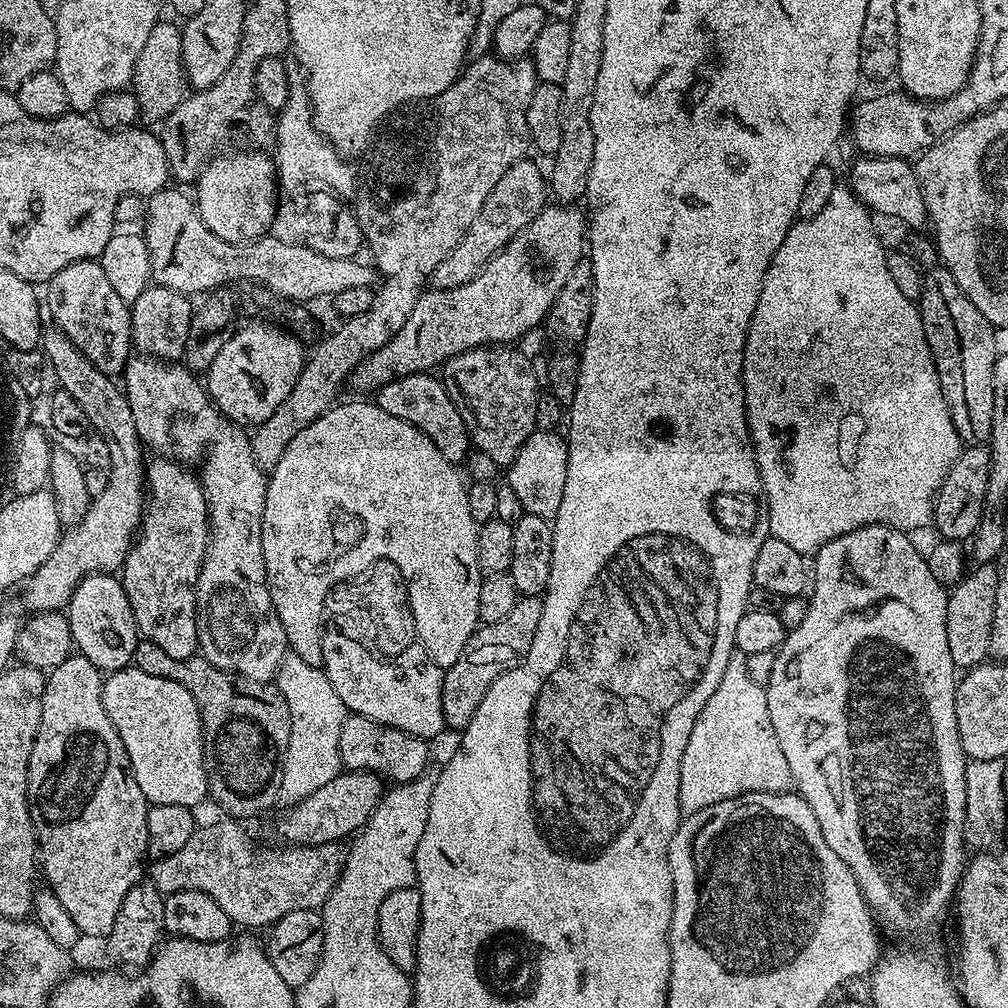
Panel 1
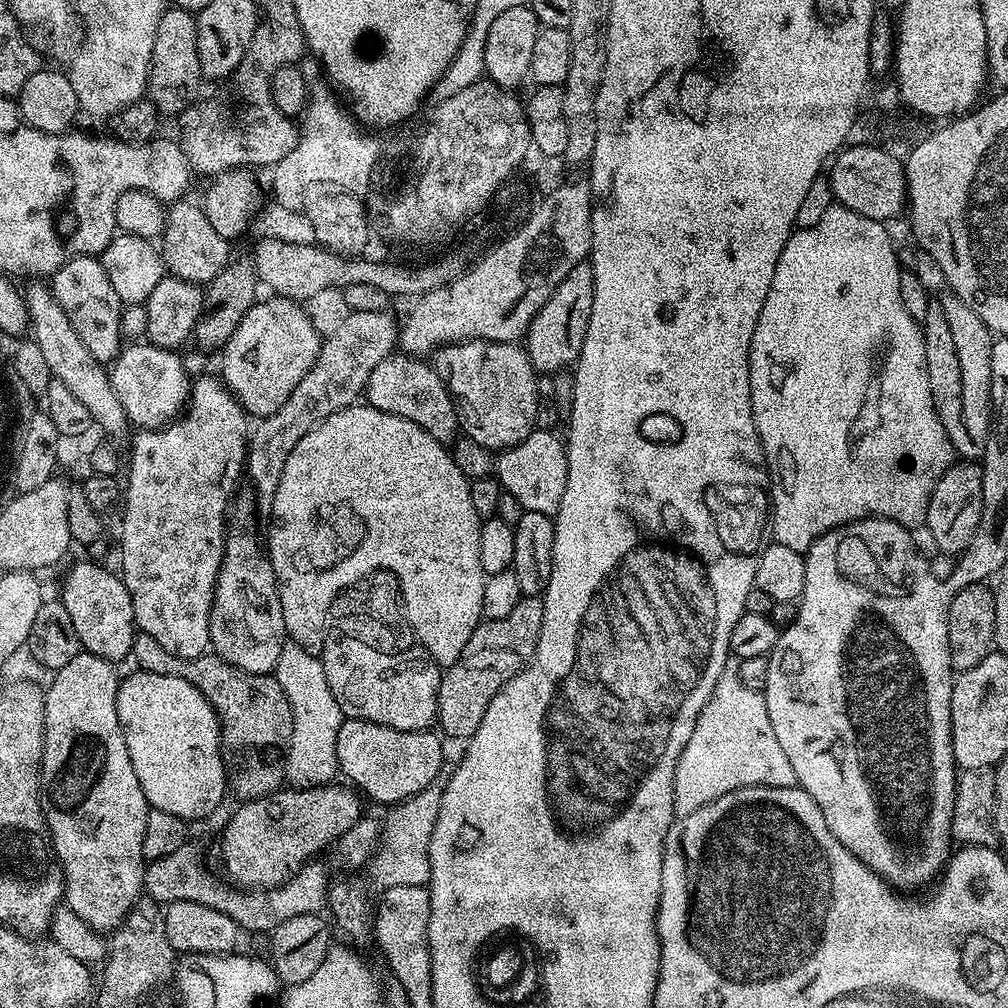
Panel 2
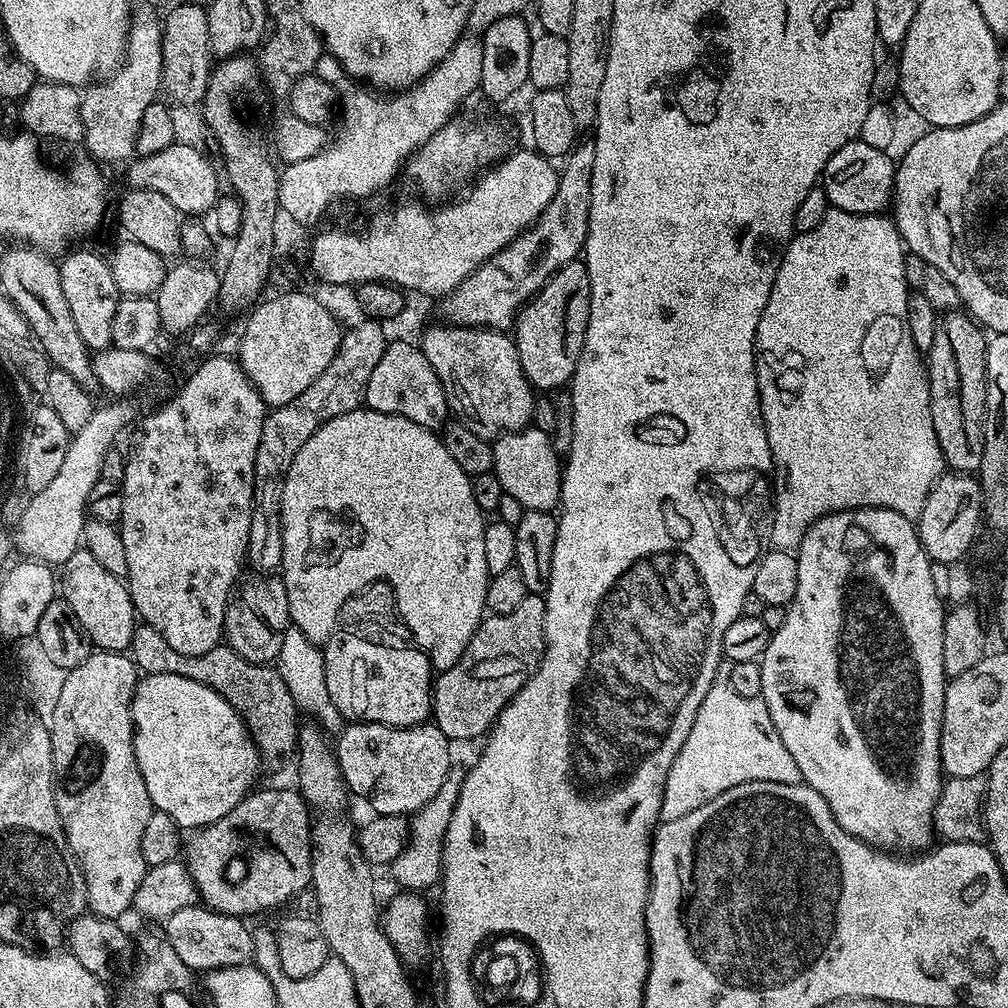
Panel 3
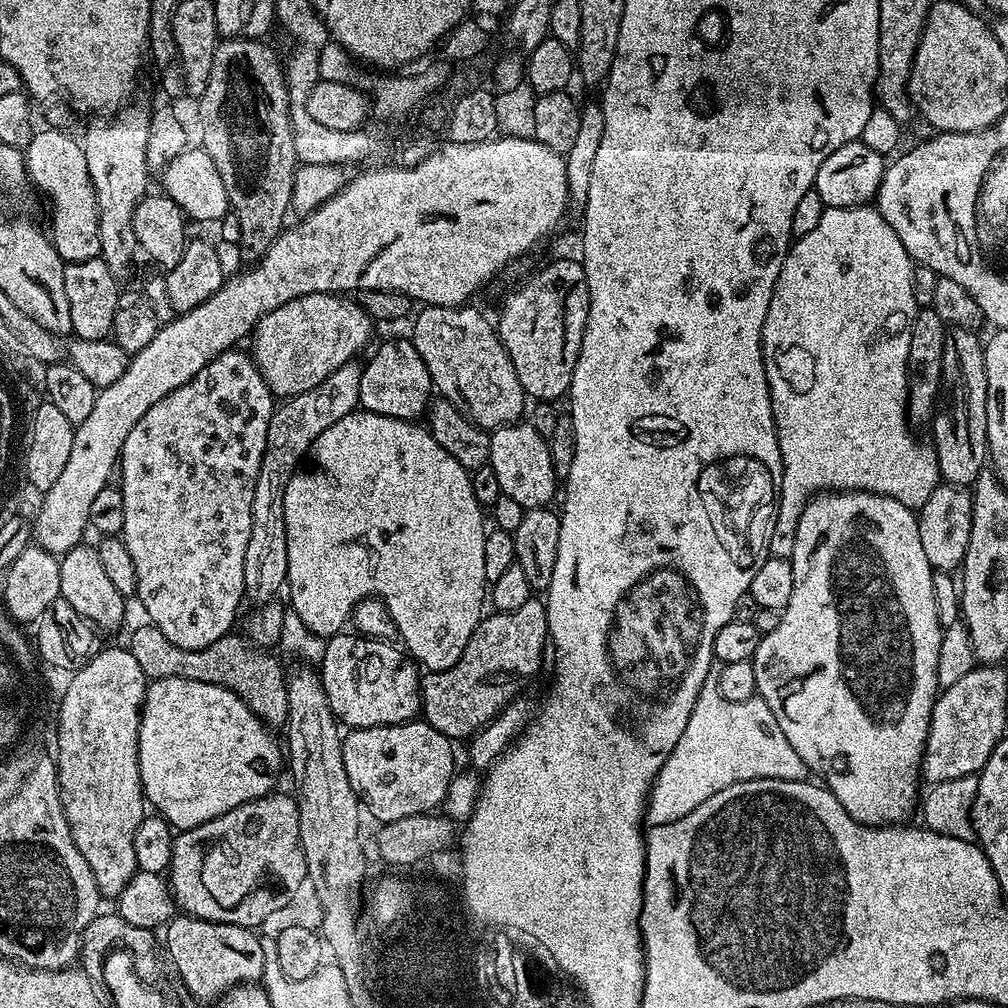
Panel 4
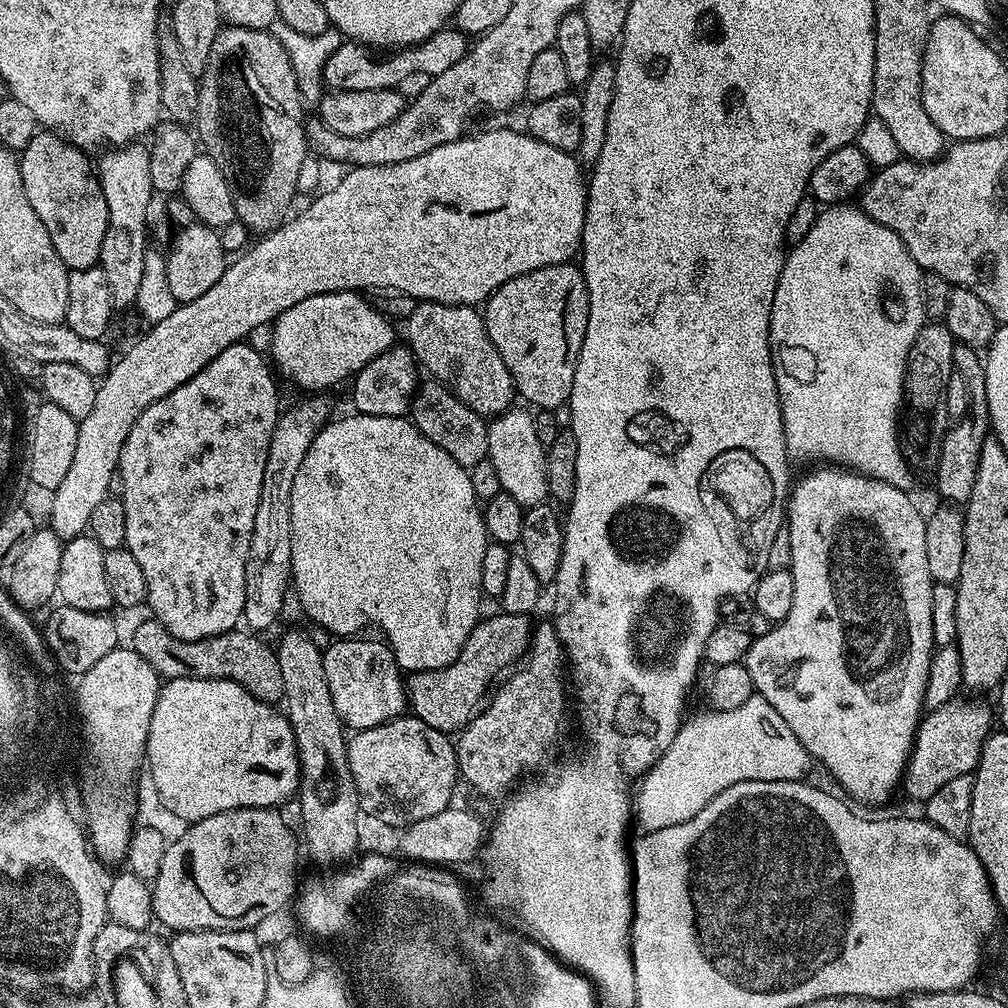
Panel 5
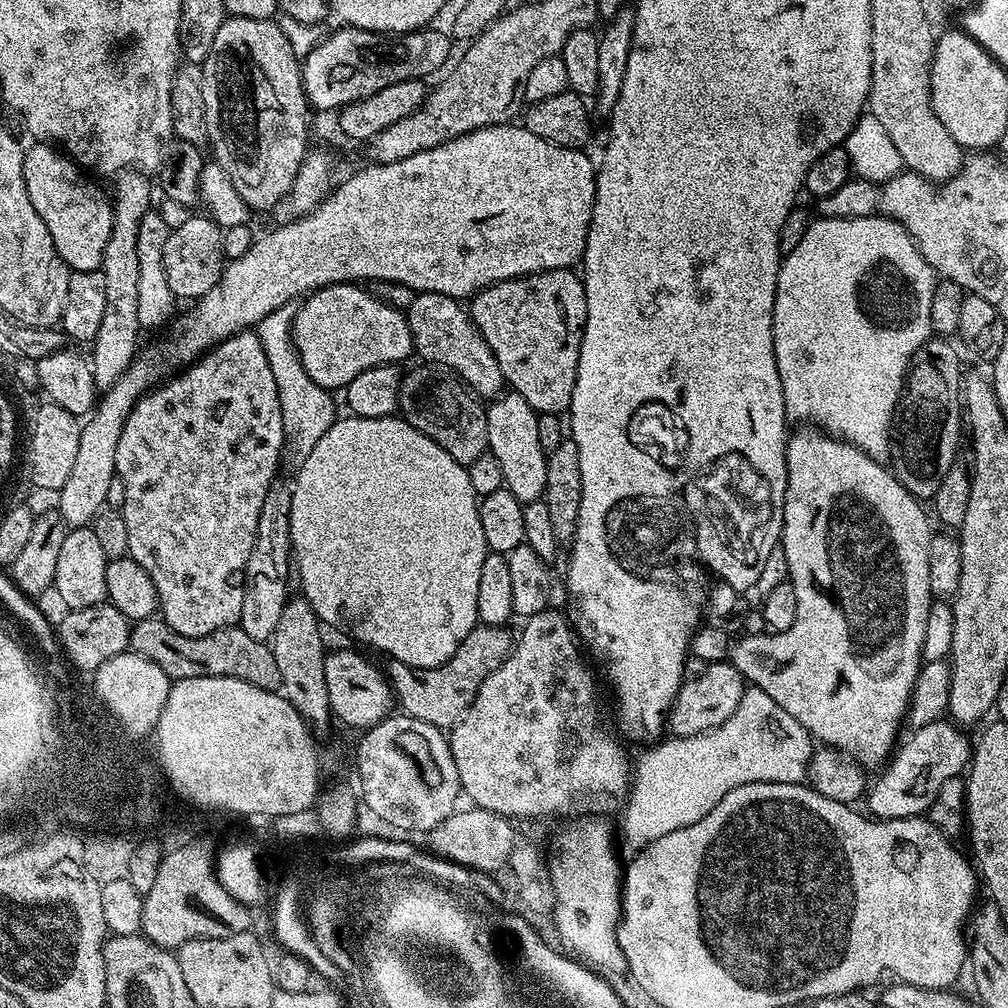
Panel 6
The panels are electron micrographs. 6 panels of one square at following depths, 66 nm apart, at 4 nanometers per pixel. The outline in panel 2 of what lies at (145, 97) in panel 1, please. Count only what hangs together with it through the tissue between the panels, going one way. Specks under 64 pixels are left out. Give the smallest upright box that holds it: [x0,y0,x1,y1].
[147,7,202,117]

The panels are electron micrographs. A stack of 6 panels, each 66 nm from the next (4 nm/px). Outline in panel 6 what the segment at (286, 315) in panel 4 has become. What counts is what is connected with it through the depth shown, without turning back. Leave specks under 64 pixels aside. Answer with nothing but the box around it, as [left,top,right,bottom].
[292,282,413,389]

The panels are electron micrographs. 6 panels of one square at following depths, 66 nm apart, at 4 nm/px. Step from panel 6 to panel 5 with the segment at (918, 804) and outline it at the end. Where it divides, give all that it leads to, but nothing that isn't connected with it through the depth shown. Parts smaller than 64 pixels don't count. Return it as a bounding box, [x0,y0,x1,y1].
[902,698,994,802]

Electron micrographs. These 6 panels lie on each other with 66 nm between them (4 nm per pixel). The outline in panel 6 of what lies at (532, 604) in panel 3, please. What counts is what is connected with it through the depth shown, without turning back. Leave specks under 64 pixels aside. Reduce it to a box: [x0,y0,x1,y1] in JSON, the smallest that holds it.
[386,624,514,729]

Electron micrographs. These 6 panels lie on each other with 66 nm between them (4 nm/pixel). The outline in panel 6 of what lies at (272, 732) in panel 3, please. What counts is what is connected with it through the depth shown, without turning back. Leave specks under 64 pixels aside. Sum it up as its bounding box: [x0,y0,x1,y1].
[128,618,280,692]

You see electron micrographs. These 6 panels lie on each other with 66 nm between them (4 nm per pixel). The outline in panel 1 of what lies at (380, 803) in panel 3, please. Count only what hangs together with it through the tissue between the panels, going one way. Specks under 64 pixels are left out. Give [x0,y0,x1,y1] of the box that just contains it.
[338,714,429,784]

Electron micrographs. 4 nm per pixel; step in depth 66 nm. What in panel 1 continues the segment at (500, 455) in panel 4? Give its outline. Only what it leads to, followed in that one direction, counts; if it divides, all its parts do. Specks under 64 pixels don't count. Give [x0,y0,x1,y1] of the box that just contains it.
[506,431,570,521]

